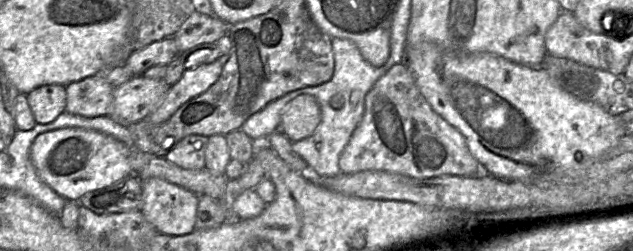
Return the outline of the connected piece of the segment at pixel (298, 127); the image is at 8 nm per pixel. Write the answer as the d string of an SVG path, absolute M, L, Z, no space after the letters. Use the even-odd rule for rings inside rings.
M309 94L298 95L285 106L280 131L292 142L310 137L321 121L319 103Z

